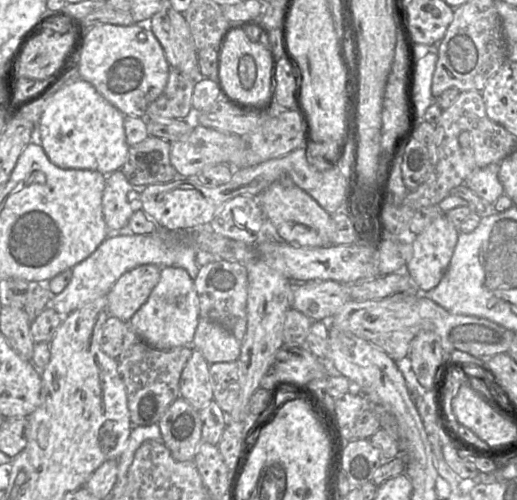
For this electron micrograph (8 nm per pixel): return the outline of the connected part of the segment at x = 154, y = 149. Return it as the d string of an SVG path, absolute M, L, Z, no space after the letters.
M149 135L143 141L129 146L121 170L133 186L171 182L178 174L170 162L170 149L171 143Z

